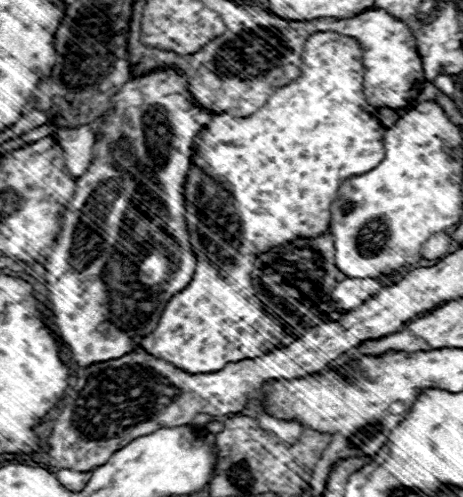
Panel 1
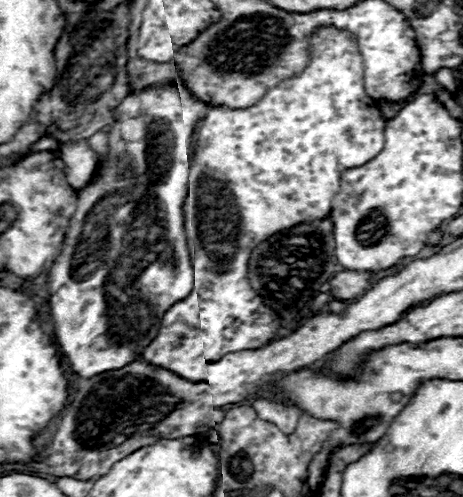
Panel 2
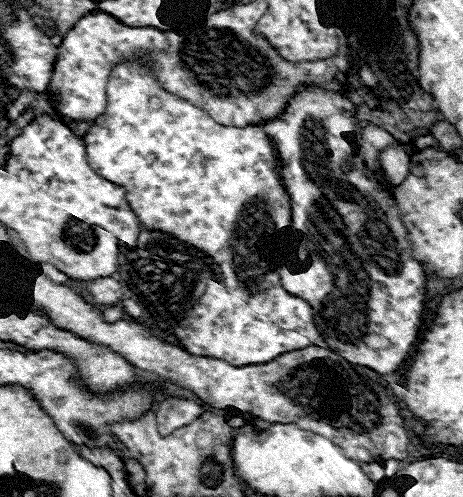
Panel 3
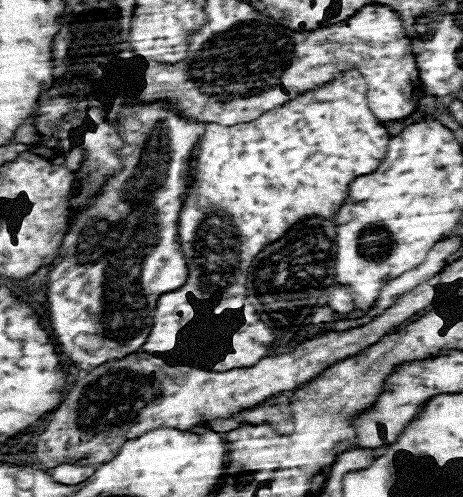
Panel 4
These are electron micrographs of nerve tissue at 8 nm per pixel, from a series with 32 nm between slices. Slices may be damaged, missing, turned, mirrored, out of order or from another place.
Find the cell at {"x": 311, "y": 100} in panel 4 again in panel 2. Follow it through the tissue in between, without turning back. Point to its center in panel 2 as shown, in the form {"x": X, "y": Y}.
{"x": 256, "y": 172}

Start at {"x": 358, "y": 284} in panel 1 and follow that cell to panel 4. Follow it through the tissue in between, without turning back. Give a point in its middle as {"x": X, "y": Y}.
{"x": 340, "y": 302}

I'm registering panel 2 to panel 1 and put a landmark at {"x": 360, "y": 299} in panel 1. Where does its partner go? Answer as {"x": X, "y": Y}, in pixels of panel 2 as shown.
{"x": 359, "y": 289}

